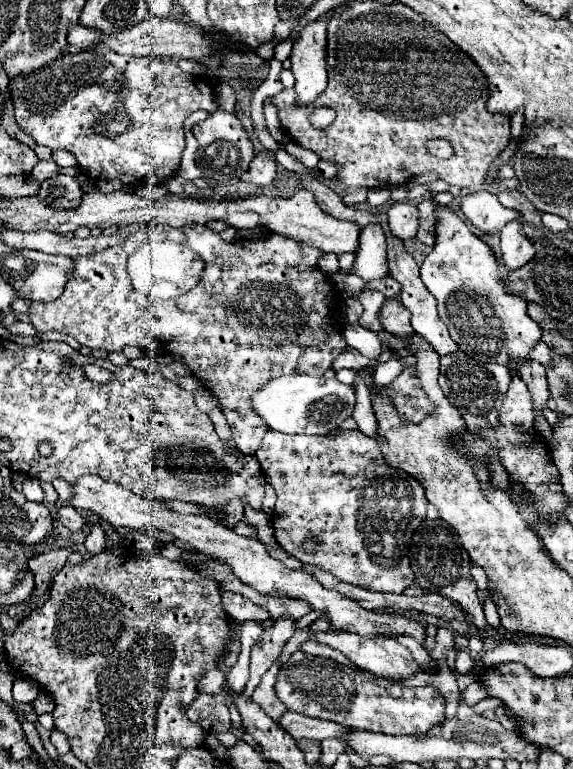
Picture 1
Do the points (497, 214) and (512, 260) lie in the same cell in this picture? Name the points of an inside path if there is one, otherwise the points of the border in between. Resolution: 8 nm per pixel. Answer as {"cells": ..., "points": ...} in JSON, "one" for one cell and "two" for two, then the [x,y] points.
{"cells":"two","points":[[500,235],[508,222],[518,219],[523,224],[523,231],[525,231],[526,236],[529,236],[530,240],[533,240],[536,244]]}

